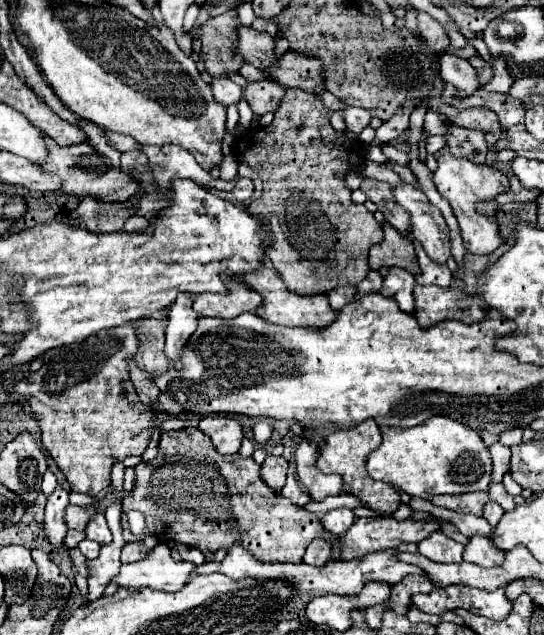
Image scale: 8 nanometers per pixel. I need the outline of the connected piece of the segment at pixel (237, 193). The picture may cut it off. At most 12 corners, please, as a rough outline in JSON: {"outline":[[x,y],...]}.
{"outline":[[240,177],[234,189],[218,191],[234,205],[246,203],[254,193],[252,179]]}

